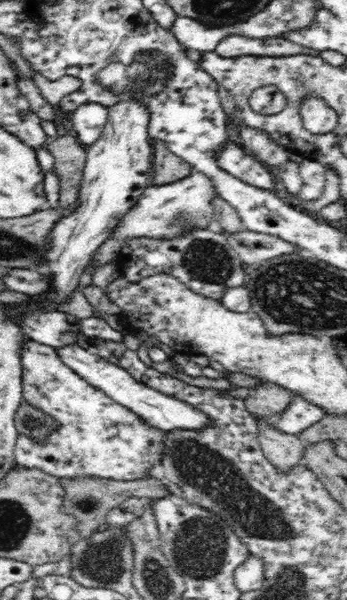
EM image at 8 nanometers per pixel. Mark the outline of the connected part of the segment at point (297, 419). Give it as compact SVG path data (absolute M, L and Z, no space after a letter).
M292 394L292 401L290 401L288 408L284 409L279 417L270 419L268 422L269 425L284 433L297 435L307 427L320 421L325 415L326 413L322 408L306 402L299 395Z

